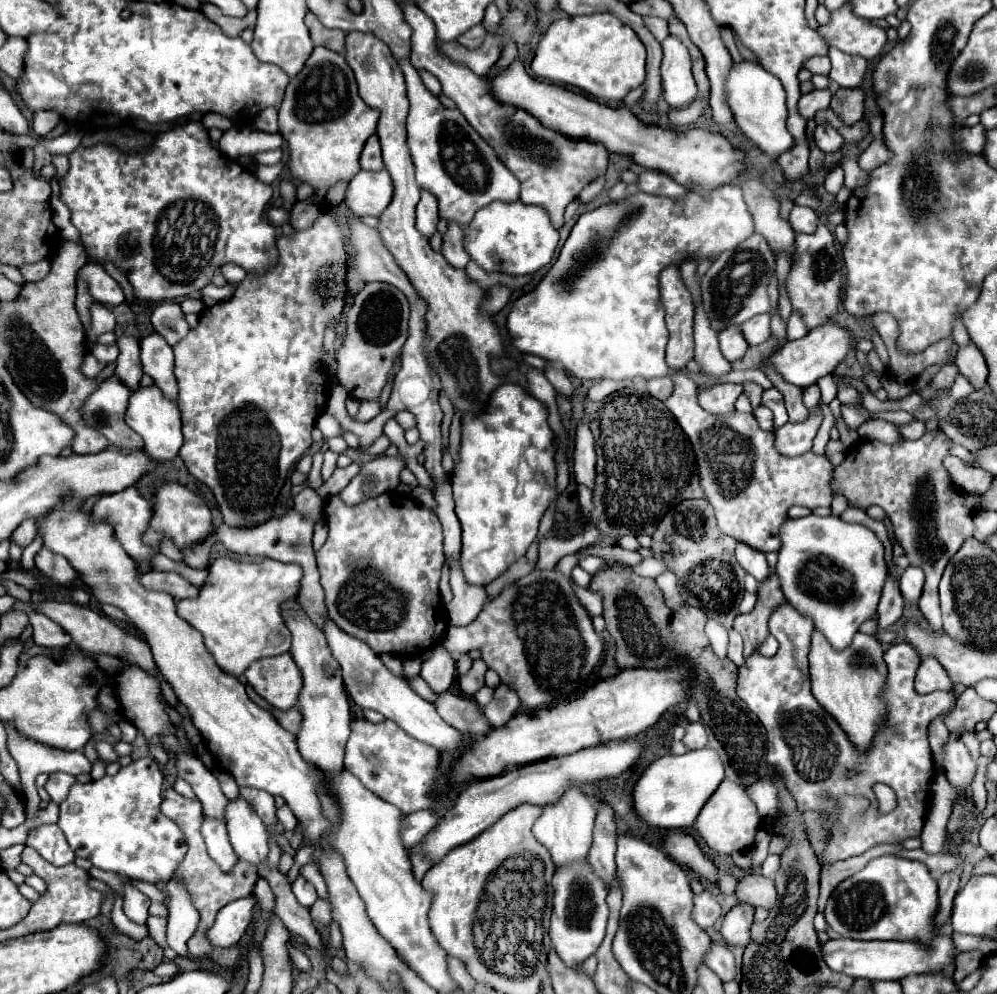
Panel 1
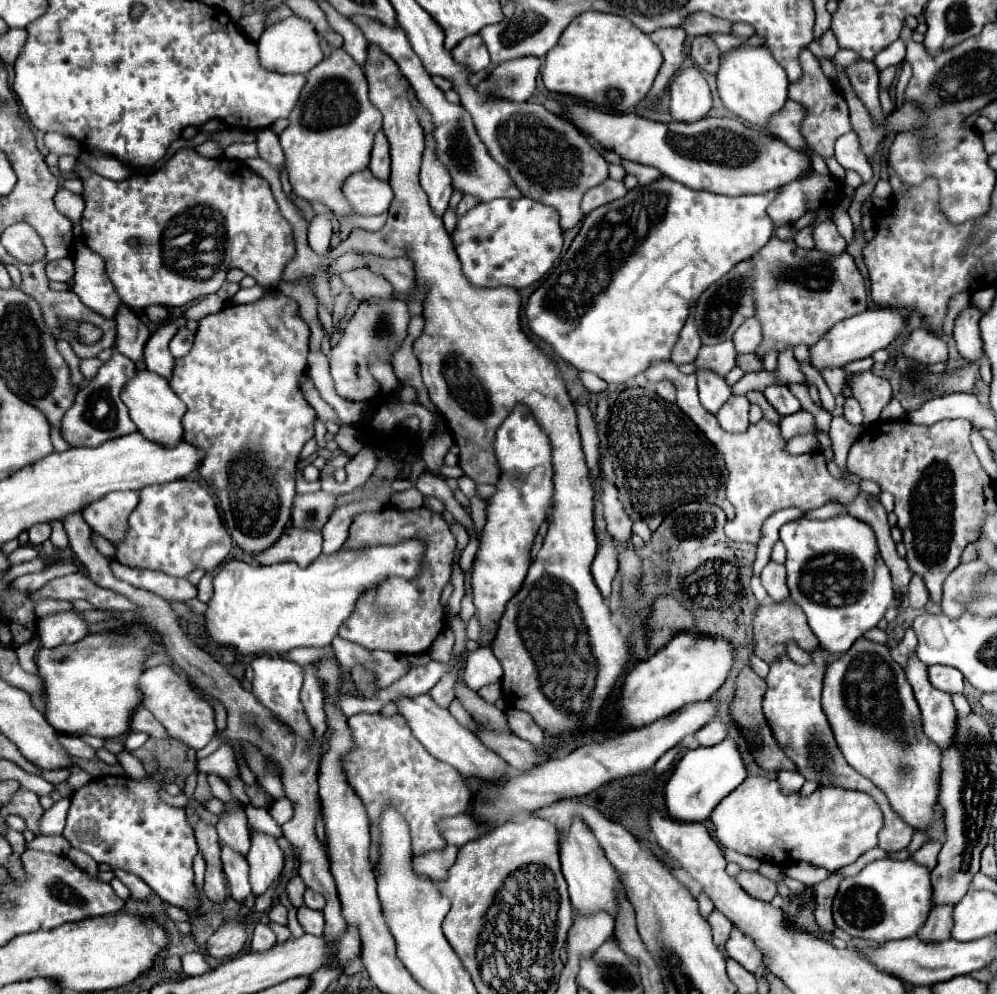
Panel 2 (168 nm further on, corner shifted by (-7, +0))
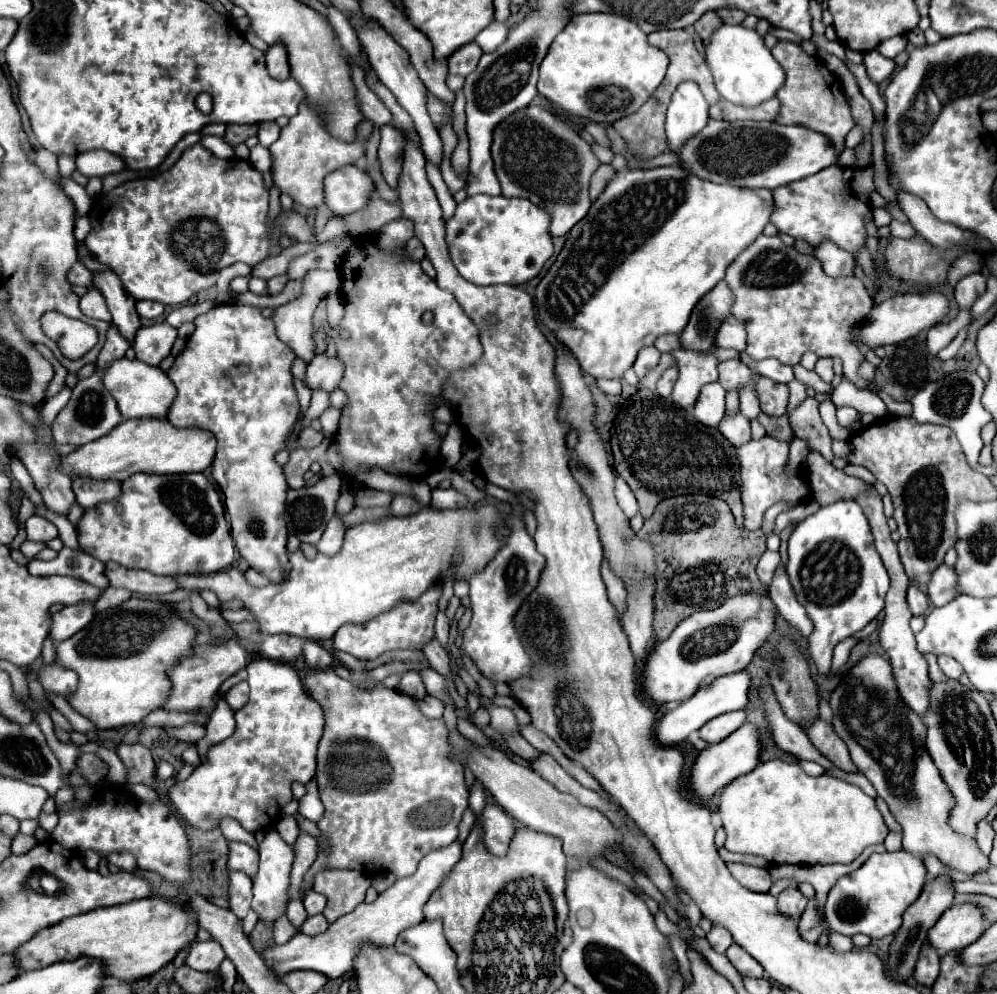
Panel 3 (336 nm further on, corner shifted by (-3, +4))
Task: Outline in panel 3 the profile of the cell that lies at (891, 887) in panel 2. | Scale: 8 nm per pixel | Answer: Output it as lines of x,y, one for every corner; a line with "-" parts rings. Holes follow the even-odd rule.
900,850
872,854
856,872
842,876
830,890
824,918
826,924
840,934
866,934
870,938
884,938
894,934
902,924
904,910
914,904
926,884
926,868
922,858

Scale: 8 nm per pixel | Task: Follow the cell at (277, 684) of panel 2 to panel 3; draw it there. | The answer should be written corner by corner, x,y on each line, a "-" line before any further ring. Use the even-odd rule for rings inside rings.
254,658
246,670
250,700
234,712
234,734
210,746
194,772
168,792
174,810
200,830
214,830
222,818
232,818
252,834
266,832
276,826
282,808
292,800
292,784
308,784
316,772
316,746
324,728
324,712
306,694
296,670
268,658

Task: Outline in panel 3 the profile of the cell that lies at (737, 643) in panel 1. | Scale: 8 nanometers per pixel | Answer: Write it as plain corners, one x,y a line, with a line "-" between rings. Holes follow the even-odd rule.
766,682
766,684
762,686
762,698
764,698
766,716
768,716
768,722
770,722
770,728
772,728
772,736
774,736
774,740
776,740
778,748
782,748
782,750
786,750
786,752
792,752
792,754
798,756
800,760
818,762
824,770
832,770
832,768
834,768
832,762
828,762
828,758
824,758
824,756
812,746
812,742
808,742
806,732
800,730
796,724
792,724
792,722
784,716
782,708
780,708
774,692
772,692
770,682

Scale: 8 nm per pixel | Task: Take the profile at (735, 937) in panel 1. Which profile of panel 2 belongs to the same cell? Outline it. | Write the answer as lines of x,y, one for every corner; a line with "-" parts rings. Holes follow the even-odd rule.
736,928
730,932
730,938
726,942
726,954
736,962
740,962
750,972
762,966
762,952
756,948
752,938
748,938
748,934

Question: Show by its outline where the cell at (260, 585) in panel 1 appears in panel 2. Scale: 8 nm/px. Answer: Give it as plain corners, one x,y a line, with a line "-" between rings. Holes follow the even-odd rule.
406,540
396,546
374,546
360,552
348,550
330,556
322,554
306,568
300,568
296,562
282,562
274,566
252,566
242,560
228,560
214,576
214,596
210,598
208,608
204,612
206,634
218,646
232,646
240,656
250,656
258,652
284,654
288,650
302,646
306,648
330,646
340,624
354,610
354,602
360,596
360,592
376,586
388,576
416,578
422,562
422,552
424,544
420,540

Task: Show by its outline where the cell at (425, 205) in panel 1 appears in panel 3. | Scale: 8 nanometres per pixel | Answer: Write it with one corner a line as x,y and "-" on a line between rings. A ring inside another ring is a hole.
356,12
356,14
350,14
348,20
350,20
352,28
356,30
358,40
360,40
360,44
362,44
362,48
364,48
364,52
366,52
366,56
368,56
368,60
370,60
370,66
374,68
378,80
380,80
382,84
386,84
386,88
396,96
398,104
412,116
414,126
416,126
420,138
422,138
424,156
426,156
432,164
440,166
440,162
442,162
442,140
440,140
440,134
438,134
438,130
434,128
434,124
432,124
432,120
430,120
430,114
428,114
428,110
426,110
426,88
424,88
424,84
420,82
420,78
418,78
414,66
410,64
408,54
392,40
392,36
390,36
384,28
380,28
380,24
378,24
374,18
366,18
362,12

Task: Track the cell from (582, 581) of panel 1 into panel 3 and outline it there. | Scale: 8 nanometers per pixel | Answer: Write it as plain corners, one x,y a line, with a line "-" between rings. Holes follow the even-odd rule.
604,560
604,564
602,564
602,578
604,578
606,588
608,588
608,598
614,604
614,608
618,608
618,618
622,620
622,614
624,614
622,608
626,604
626,590
622,586
622,580
612,574
612,570
608,566
608,560

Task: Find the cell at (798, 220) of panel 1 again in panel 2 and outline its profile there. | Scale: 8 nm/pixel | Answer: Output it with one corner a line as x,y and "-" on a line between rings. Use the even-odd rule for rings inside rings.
830,220
816,224
814,230
812,230
812,236
814,236
814,244
816,244
818,250
842,252
846,248
846,240
838,234
836,226

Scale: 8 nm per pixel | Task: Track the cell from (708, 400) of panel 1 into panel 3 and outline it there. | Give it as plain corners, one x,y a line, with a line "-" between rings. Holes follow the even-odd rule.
736,414
736,416
726,416
720,424
720,432
724,434
724,438
734,444
734,446
742,446
744,442
750,442
750,422
742,416
742,414

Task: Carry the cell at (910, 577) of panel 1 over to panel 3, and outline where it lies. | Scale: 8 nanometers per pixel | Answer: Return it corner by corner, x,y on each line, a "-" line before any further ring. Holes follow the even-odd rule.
910,586
908,588
908,604
910,604
912,614
920,616
928,610
928,596
922,590
918,590
916,586

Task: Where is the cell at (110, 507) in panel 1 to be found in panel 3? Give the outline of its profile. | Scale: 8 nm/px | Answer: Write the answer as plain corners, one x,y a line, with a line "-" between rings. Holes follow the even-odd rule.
74,476
72,478
72,490
76,494
76,502
82,508
92,508
100,502
114,500
120,494
120,482

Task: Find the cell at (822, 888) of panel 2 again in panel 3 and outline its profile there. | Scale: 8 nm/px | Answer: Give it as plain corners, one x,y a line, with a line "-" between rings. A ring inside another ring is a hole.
810,900
800,922
798,922
798,934
806,940
806,942
816,942
818,936
824,930
824,918
822,914
816,910
816,900

